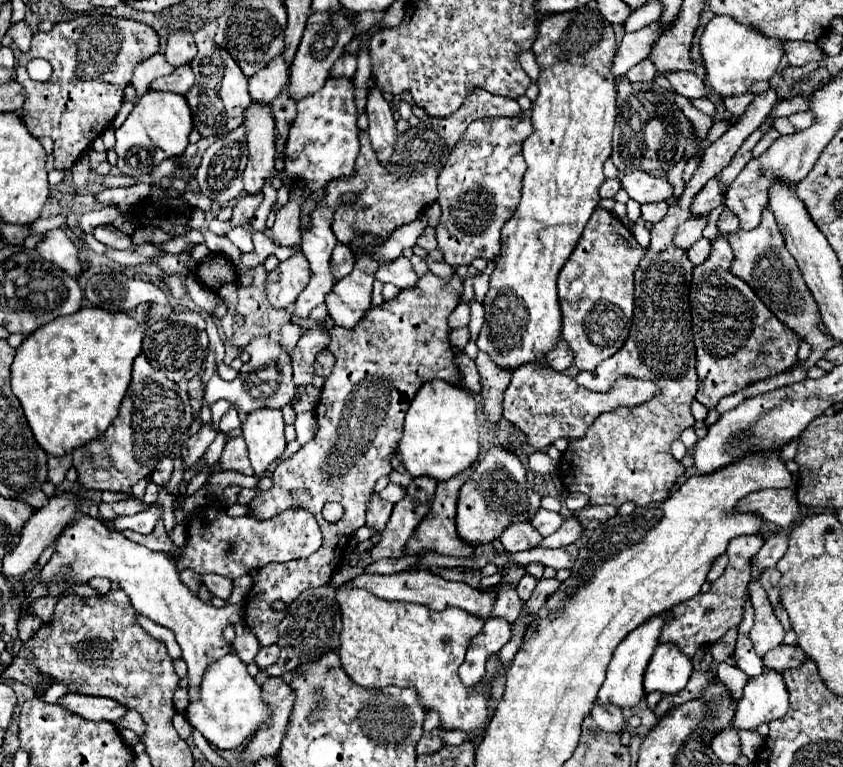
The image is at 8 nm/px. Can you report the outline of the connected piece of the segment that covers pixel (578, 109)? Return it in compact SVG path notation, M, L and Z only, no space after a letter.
M580 7L570 13L542 17L532 53L540 65L540 95L532 105L534 133L522 145L528 171L522 179L520 205L514 217L502 227L502 251L484 301L486 321L476 339L478 349L486 351L496 365L506 369L516 369L528 361L540 361L560 337L556 279L600 201L598 187L604 183L602 165L610 157L612 129L616 123L616 79L612 75L616 39L612 25L604 21L602 13L592 7Z

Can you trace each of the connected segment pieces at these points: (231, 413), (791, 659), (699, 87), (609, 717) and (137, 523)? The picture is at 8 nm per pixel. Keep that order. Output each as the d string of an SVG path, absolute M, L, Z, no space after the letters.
M230 407L224 415L222 415L222 421L220 421L220 429L222 433L228 433L230 429L236 429L240 427L240 419L238 419L238 413L234 407Z
M792 643L792 645L778 645L776 649L768 651L762 657L762 667L772 669L772 671L786 671L786 669L794 669L800 667L806 661L806 653L800 649L800 645Z
M668 73L668 81L680 95L688 99L708 99L710 95L702 79L696 77L694 73Z
M594 705L592 719L598 723L600 729L622 733L624 731L624 715L620 709L612 709L612 705Z
M154 503L150 511L144 511L144 513L138 513L138 515L132 515L132 517L116 517L114 525L118 531L124 531L124 529L132 529L132 531L138 531L142 535L150 535L156 527L156 521L162 517L162 507L160 503Z

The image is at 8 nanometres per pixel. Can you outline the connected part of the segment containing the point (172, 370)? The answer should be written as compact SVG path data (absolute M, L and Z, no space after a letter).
M158 321L146 329L142 353L148 357L148 361L152 361L152 365L156 365L156 369L160 369L170 381L176 383L198 375L204 363L204 349L198 341L198 329L192 325L182 325L172 321Z

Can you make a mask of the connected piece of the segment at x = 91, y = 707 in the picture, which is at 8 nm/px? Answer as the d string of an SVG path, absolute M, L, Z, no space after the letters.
M66 693L56 701L60 707L70 711L72 715L80 715L88 721L118 721L126 709L112 699L106 697L92 697L82 693Z

